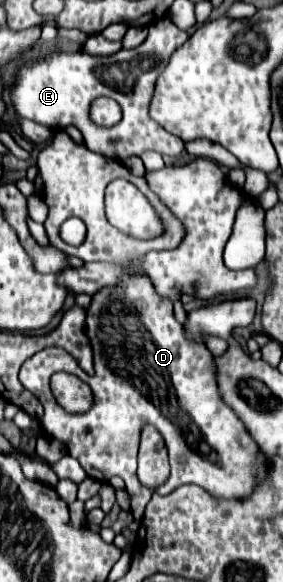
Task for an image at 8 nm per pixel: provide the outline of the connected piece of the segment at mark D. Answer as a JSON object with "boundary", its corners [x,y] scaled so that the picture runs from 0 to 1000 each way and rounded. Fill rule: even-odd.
{"boundary":[[[442,471],[406,495],[364,495],[350,505],[322,509],[322,522],[307,526],[300,546],[300,574],[329,598],[329,625],[336,646],[300,643],[265,615],[237,608],[237,601],[180,595],[152,598],[145,605],[117,608],[88,619],[67,639],[67,653],[159,701],[159,715],[145,722],[145,735],[216,756],[237,766],[237,777],[286,794],[307,818],[350,828],[378,828],[399,818],[428,818],[442,825],[442,838],[463,845],[463,880],[491,897],[505,890],[505,876],[541,852],[541,842],[512,838],[484,821],[484,766],[505,729],[534,729],[569,742],[597,773],[604,794],[604,818],[597,828],[555,845],[569,852],[611,845],[647,832],[703,832],[739,842],[767,856],[873,856],[894,838],[908,835],[915,821],[936,814],[922,804],[915,766],[873,746],[859,725],[823,711],[816,701],[788,691],[767,674],[760,660],[760,629],[746,622],[746,605],[717,591],[661,588],[647,577],[647,560],[618,550],[611,519],[548,505],[548,491],[512,471]],[[187,639],[244,639],[279,646],[293,656],[322,663],[329,674],[329,698],[300,711],[244,711],[223,704],[177,668],[177,653]]]}

